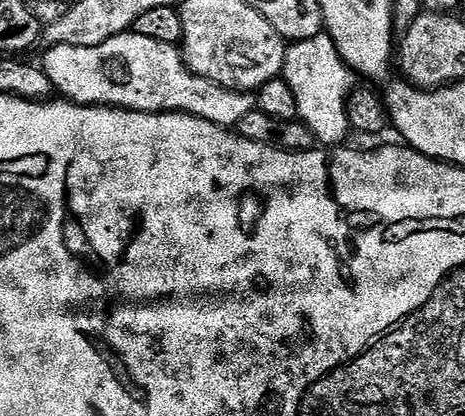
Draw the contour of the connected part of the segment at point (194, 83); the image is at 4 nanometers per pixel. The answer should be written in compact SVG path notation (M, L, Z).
M133 30L122 32L116 38L108 38L108 42L100 42L100 46L55 44L45 50L47 52L40 59L40 67L50 80L51 89L59 97L73 100L76 104L130 108L134 112L187 112L189 116L198 116L201 120L228 129L233 129L244 118L244 114L256 108L253 95L233 92L231 88L220 86L208 78L195 76L175 45L155 42Z

